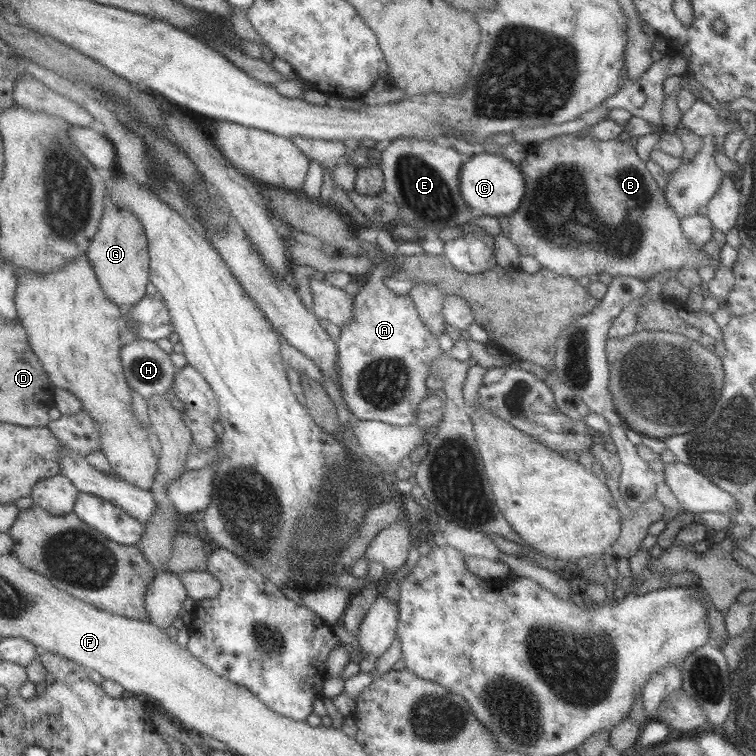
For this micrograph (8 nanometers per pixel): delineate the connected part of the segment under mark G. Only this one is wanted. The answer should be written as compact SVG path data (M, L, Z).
M107 201L98 232L85 252L104 294L122 309L135 305L147 296L150 266L148 243L142 223L125 206Z

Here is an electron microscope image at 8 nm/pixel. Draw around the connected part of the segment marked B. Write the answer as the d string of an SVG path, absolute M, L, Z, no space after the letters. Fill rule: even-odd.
M586 127L577 133L558 135L549 140L544 140L540 144L534 144L530 150L534 154L526 153L525 159L520 162L519 169L523 172L525 185L527 186L526 194L524 194L520 206L510 215L497 217L501 234L507 236L520 251L520 254L528 254L533 256L544 268L548 268L561 275L574 277L579 279L582 276L590 276L591 274L599 274L607 272L612 277L620 275L630 275L636 278L646 280L653 274L662 272L666 269L680 270L682 267L694 266L696 268L702 266L713 266L718 269L720 265L720 256L717 258L708 258L703 248L697 248L695 244L688 242L683 235L681 227L681 219L676 216L675 210L669 205L663 194L659 184L654 180L652 174L647 169L647 163L642 161L630 142L620 142L618 139L598 140L592 132L592 127Z

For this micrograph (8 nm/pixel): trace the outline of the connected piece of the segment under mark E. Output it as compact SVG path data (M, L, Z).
M406 137L394 140L382 153L384 186L386 197L396 201L400 207L400 224L418 228L420 238L426 230L446 230L456 228L476 219L470 215L472 208L462 198L459 172L463 154L458 153L446 142L432 140L408 140Z

